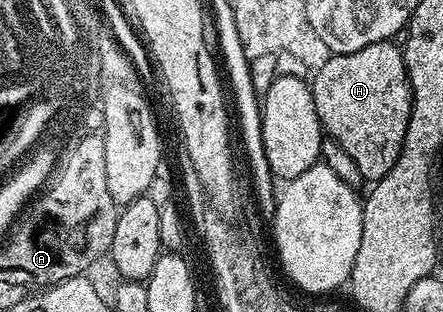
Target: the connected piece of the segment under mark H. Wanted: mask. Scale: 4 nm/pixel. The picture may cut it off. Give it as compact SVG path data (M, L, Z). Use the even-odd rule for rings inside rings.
M391 40L383 41L371 43L357 52L332 53L331 59L315 71L309 82L313 104L326 137L341 144L341 148L349 152L349 157L353 159L353 164L357 164L363 179L371 184L384 178L397 164L411 115L411 78L407 75L403 51L394 44Z

